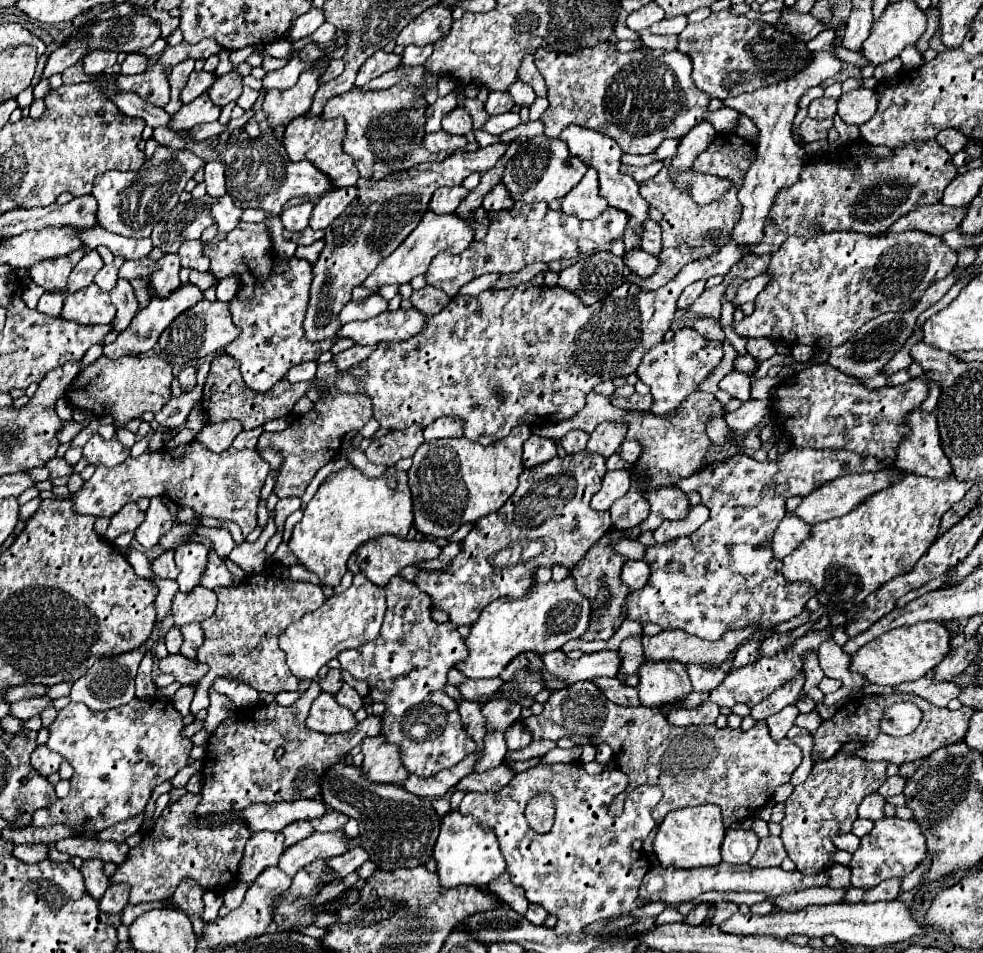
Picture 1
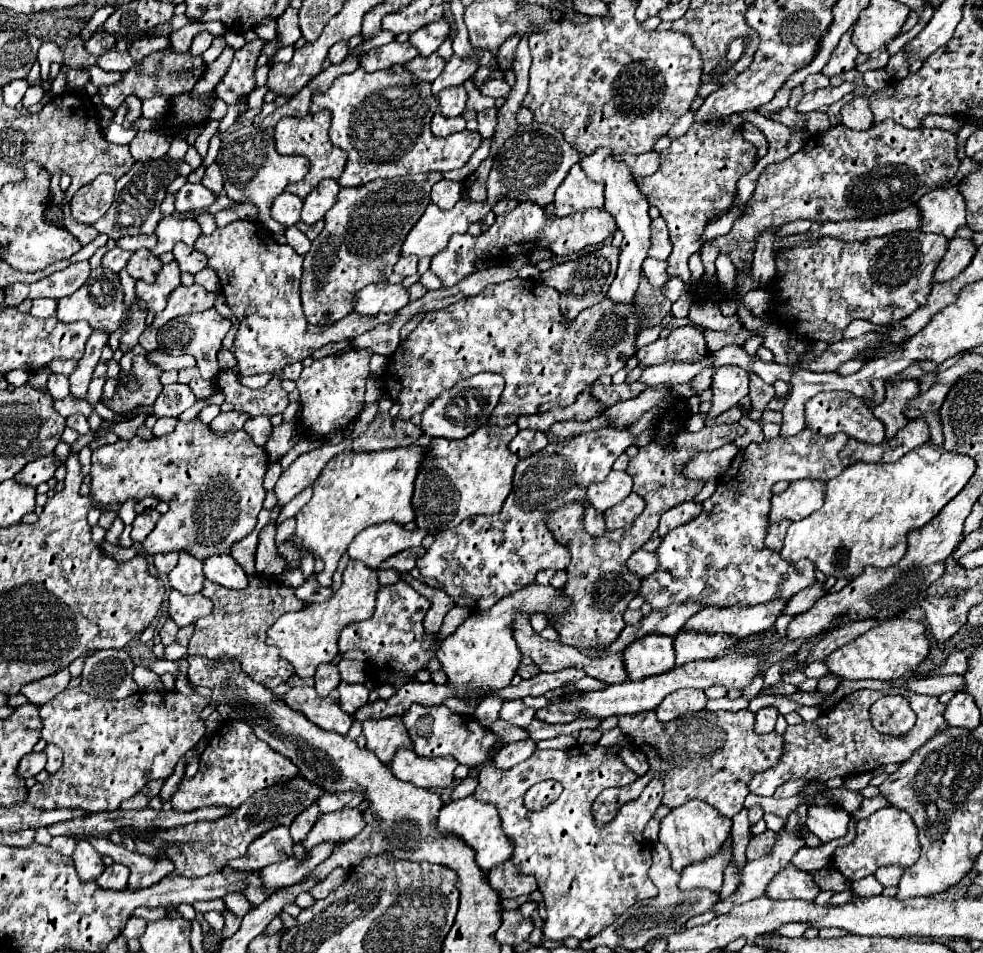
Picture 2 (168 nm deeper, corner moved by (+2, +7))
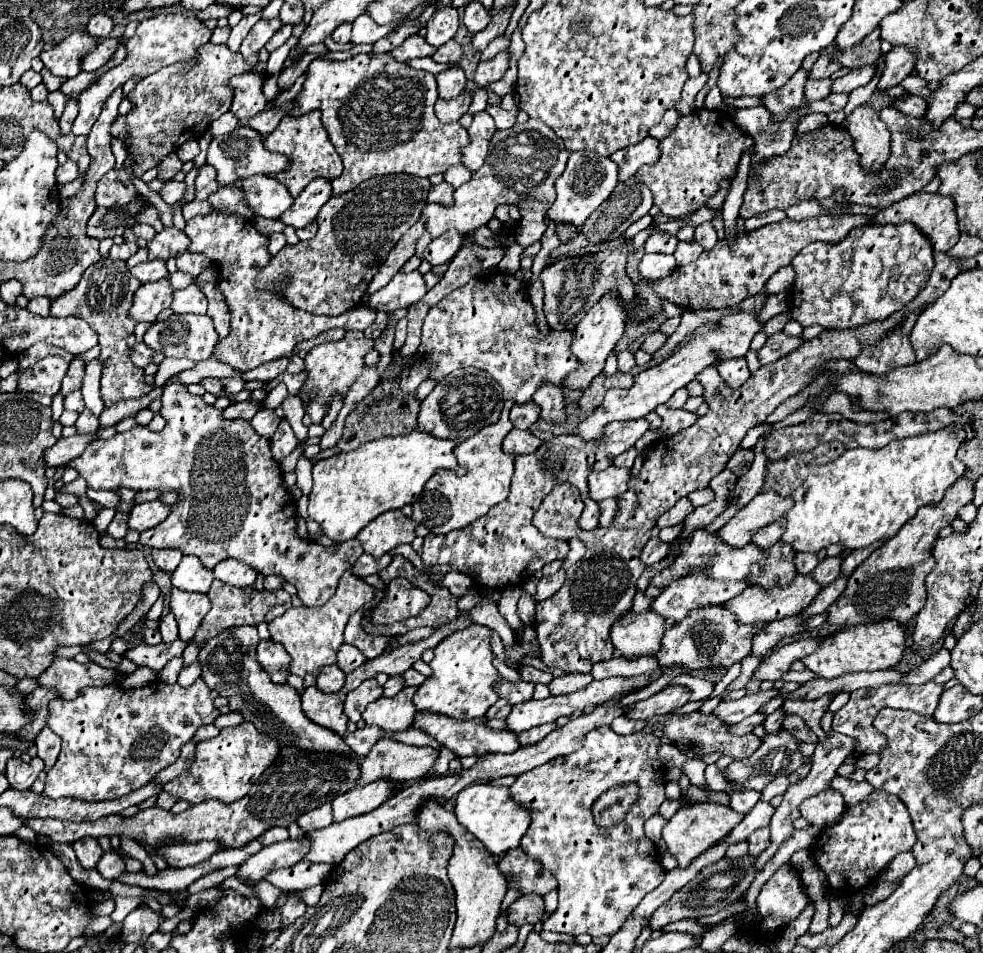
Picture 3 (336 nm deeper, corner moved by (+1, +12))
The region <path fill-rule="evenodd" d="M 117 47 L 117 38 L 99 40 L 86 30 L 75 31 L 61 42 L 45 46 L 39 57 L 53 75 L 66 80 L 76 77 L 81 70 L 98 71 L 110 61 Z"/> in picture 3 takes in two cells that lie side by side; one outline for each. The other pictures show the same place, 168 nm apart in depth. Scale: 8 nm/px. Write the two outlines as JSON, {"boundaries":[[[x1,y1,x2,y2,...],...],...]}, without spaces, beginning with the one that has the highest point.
{"boundaries":[[[75,31,61,42,45,46,39,54,45,68,61,78,71,79,81,73,81,59,97,48,98,37,88,31]],[[102,39,97,44,97,48,91,51,88,55,84,55,81,59,81,70,90,72,98,71,103,67,110,59,112,55,118,49,118,39]]]}

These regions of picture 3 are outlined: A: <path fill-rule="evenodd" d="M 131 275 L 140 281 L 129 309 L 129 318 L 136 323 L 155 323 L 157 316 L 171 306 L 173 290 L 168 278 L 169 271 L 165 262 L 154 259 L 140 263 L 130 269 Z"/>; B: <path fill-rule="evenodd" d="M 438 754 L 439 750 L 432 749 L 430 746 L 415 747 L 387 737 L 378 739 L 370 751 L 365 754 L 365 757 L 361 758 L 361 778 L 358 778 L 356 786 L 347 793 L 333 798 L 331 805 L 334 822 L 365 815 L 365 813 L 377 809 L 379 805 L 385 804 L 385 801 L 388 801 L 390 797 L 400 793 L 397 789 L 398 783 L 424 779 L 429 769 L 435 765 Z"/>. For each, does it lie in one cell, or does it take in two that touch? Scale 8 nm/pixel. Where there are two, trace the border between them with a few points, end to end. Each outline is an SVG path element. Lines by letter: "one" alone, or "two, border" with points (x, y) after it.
A: two, border (167, 279), (151, 281), (140, 285)
B: two, border (396, 784), (393, 781), (378, 779), (367, 784), (356, 785)

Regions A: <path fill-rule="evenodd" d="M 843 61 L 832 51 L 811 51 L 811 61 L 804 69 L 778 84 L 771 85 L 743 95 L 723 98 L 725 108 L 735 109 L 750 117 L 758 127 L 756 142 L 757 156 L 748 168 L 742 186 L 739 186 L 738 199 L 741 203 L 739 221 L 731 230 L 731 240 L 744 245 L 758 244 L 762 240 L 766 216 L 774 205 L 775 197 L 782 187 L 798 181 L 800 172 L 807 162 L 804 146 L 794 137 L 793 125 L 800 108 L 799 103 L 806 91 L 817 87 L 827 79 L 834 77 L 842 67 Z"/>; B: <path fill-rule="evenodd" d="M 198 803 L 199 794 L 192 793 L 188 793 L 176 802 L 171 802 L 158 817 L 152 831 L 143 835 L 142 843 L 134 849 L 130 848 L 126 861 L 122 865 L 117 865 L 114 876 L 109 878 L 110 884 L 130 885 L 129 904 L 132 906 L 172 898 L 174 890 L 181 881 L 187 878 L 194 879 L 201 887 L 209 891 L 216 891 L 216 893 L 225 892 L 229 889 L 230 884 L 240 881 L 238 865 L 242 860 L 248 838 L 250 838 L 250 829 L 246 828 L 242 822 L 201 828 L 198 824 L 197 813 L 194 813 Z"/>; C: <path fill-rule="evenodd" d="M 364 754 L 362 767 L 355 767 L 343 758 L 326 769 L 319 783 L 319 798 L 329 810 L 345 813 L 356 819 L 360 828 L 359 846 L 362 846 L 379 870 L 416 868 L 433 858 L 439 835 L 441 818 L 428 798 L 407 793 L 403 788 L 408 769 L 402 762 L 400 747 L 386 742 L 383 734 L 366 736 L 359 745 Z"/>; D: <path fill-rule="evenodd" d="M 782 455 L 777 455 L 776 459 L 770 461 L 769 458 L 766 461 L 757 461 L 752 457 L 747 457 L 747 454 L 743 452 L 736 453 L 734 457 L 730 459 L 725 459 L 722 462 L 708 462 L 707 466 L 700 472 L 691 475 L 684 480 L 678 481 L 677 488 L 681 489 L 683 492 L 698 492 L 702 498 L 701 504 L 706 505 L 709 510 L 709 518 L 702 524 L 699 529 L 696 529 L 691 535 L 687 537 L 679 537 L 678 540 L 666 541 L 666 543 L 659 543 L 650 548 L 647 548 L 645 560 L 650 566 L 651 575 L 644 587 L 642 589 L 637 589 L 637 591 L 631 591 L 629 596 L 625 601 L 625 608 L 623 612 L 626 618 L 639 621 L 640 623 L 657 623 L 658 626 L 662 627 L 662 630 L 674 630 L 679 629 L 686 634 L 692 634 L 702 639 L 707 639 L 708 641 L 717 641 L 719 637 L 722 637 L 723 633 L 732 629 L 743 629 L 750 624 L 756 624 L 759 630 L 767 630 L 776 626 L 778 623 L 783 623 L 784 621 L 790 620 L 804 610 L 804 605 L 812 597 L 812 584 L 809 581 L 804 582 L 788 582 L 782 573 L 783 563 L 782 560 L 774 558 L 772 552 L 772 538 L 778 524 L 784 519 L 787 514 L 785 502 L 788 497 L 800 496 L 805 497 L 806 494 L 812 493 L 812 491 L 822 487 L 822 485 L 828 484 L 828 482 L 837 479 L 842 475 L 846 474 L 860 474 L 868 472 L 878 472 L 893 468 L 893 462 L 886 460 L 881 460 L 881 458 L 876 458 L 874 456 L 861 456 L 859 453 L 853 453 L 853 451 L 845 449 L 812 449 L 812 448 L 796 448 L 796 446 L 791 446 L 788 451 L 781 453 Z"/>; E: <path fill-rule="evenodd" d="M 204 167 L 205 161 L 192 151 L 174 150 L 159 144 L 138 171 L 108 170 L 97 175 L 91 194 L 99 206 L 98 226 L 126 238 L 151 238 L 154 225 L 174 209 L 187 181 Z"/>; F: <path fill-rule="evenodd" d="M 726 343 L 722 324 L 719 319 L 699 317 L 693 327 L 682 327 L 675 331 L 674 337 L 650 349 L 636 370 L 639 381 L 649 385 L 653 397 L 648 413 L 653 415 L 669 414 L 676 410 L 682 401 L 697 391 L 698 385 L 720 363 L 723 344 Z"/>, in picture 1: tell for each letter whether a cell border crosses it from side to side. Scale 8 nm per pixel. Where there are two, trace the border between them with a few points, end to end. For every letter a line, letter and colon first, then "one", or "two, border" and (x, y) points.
A: one
B: one
C: two, border (362, 767), (365, 776), (374, 782), (393, 782), (402, 786)
D: one
E: one
F: two, border (692, 328), (708, 339), (716, 339), (723, 343)

